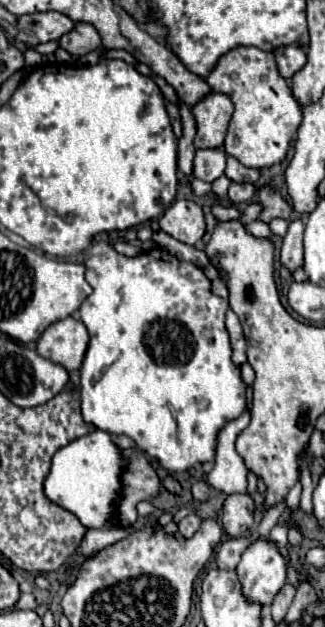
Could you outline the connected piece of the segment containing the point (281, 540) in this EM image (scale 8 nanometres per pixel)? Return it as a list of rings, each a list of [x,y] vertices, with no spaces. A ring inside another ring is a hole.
[[[275,526],[271,530],[271,536],[269,536],[281,548],[281,554],[283,556],[287,556],[287,532],[289,532],[287,526]]]

